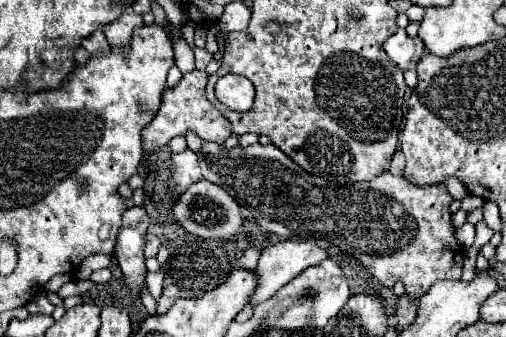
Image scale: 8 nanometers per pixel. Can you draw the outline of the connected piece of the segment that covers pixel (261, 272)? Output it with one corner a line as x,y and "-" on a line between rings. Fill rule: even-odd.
280,241
262,251
254,269
258,285
250,297
250,307
272,297
282,285
300,275
306,267
318,265
328,253
312,241

